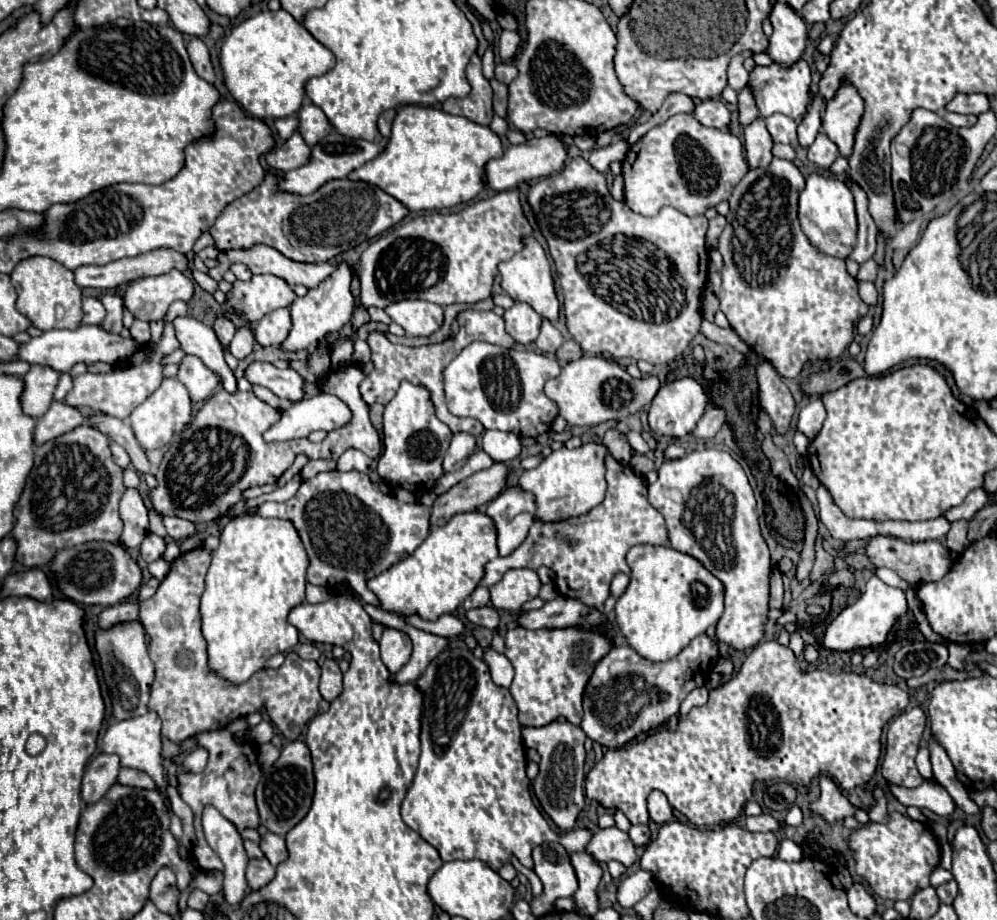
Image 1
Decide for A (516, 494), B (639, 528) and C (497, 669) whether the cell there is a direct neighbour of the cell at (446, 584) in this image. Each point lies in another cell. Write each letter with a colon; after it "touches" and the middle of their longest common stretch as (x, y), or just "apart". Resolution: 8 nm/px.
A: touches (495, 531)
B: touches (484, 568)
C: apart

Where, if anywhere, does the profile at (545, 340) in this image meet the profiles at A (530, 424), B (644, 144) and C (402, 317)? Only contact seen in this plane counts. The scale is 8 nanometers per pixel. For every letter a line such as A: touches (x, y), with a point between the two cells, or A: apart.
A: touches (542, 352)
B: apart
C: apart

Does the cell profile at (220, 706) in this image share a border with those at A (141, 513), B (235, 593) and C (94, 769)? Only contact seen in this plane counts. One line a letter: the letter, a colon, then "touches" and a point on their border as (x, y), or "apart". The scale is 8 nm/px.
A: apart
B: touches (205, 639)
C: apart

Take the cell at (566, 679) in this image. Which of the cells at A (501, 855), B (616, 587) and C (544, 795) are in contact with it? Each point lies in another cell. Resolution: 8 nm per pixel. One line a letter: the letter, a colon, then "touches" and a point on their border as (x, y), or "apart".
A: touches (516, 705)
B: apart
C: touches (538, 726)

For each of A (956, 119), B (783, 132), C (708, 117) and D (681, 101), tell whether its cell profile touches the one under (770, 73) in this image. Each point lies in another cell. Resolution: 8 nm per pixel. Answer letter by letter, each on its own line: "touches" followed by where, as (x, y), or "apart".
A: apart
B: touches (781, 114)
C: apart
D: apart

